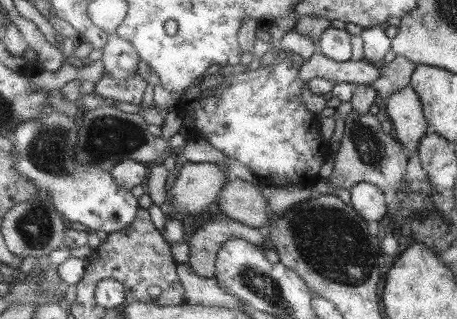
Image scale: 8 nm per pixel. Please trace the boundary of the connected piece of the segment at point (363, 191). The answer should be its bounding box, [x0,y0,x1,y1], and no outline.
[349,182,387,222]

